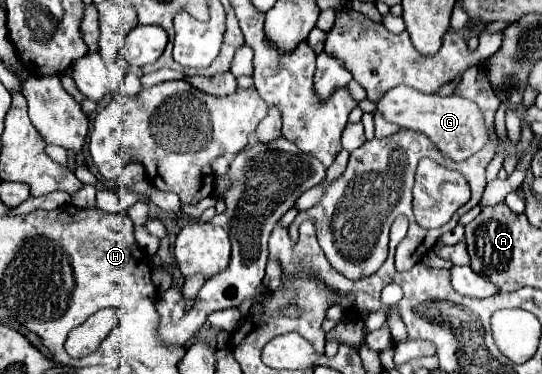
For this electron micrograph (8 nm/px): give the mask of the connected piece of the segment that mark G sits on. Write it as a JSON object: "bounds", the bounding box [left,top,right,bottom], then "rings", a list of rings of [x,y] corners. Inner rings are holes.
{"bounds":[375,86,489,162],"rings":[[[395,86],[375,102],[375,108],[377,112],[381,112],[381,116],[387,122],[427,134],[435,142],[435,146],[439,146],[439,150],[455,162],[473,156],[477,150],[483,148],[483,144],[489,138],[483,124],[483,114],[473,102],[465,98],[455,98],[455,96],[443,98],[437,94],[421,94],[409,86]]]}

